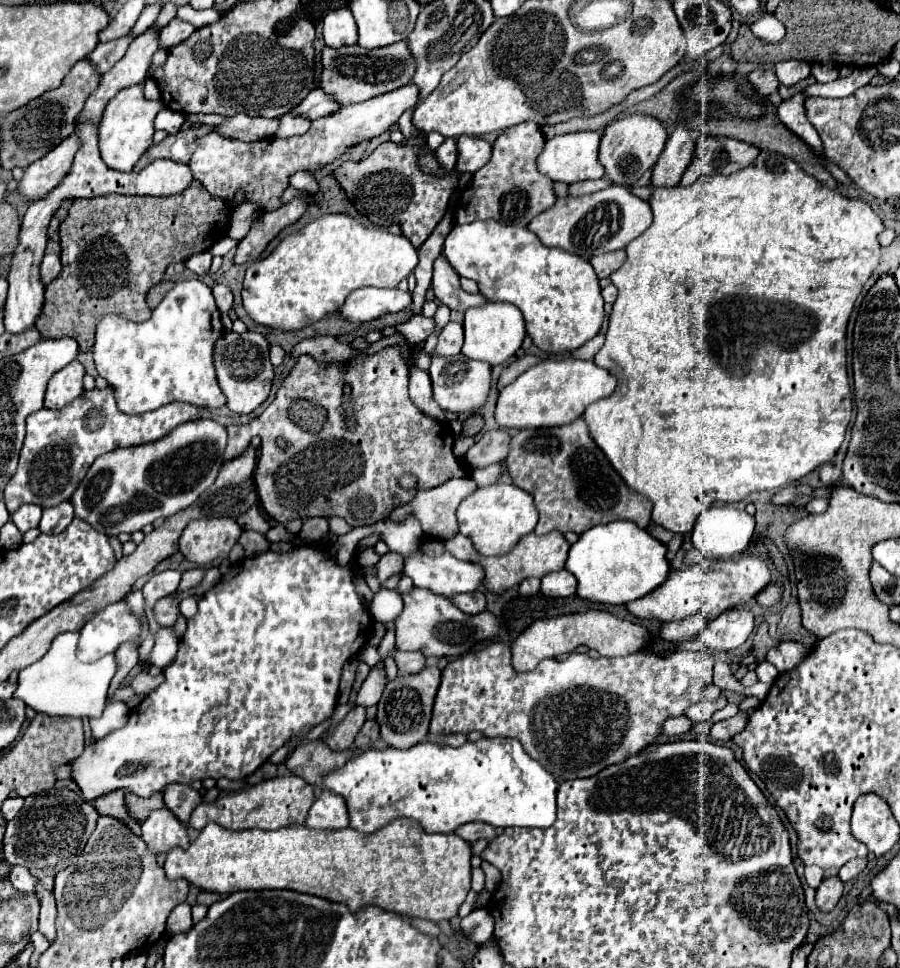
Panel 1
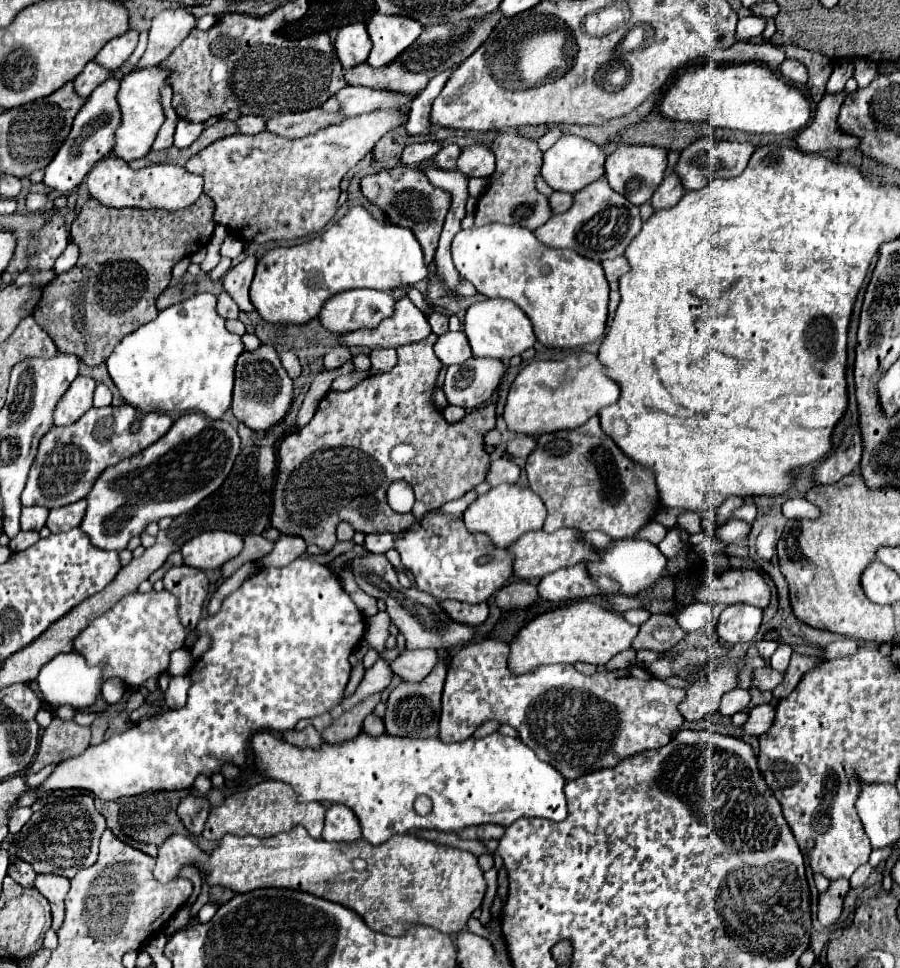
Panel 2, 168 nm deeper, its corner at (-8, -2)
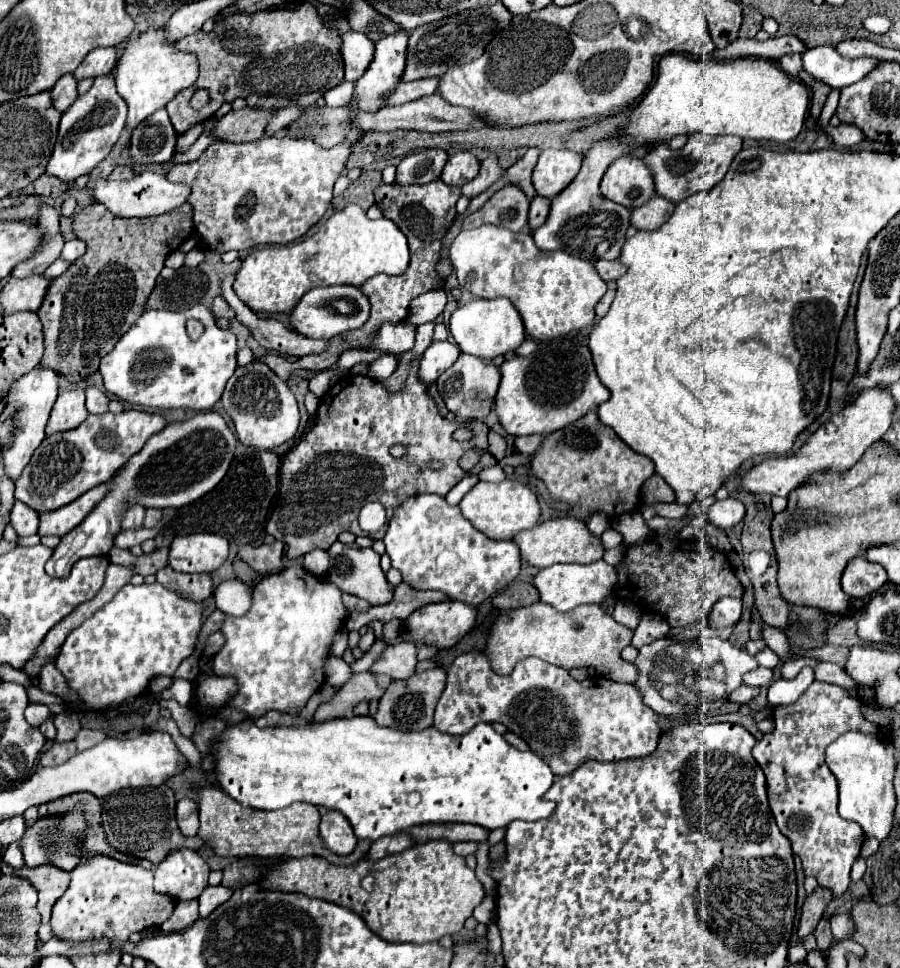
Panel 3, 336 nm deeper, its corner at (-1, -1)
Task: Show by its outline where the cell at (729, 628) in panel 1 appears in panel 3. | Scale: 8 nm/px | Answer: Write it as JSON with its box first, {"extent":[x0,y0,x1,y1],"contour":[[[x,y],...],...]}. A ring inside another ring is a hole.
{"extent":[710,598,742,630],"contour":[[[720,598],[710,614],[710,624],[718,630],[734,626],[742,616],[742,600],[740,598]]]}

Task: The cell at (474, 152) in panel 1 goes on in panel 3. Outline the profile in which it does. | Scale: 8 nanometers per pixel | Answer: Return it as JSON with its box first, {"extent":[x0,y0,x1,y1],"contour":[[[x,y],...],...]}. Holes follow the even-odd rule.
{"extent":[442,152,480,186],"contour":[[[458,152],[452,154],[442,170],[442,180],[450,186],[464,186],[466,182],[470,182],[472,178],[476,178],[480,170],[480,162],[476,160],[474,154],[470,152]]]}

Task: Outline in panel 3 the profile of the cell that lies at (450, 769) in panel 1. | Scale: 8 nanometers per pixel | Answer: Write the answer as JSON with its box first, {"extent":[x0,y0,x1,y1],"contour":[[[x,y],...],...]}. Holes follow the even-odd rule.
{"extent":[210,716,556,840],"contour":[[[352,716],[352,718],[336,718],[336,720],[328,720],[328,722],[310,722],[302,728],[284,728],[284,726],[276,726],[276,728],[258,728],[254,726],[252,720],[244,720],[238,722],[234,726],[228,726],[220,736],[216,736],[210,744],[210,752],[216,758],[216,780],[220,784],[220,788],[232,796],[236,802],[240,802],[242,806],[248,808],[256,808],[256,810],[280,810],[286,808],[294,802],[308,802],[314,806],[324,806],[328,810],[338,810],[340,814],[346,816],[346,820],[350,822],[356,838],[370,838],[370,840],[378,840],[382,836],[390,836],[396,834],[404,828],[416,826],[416,824],[432,824],[432,822],[468,822],[468,824],[478,824],[484,826],[486,830],[496,830],[502,826],[508,826],[514,820],[542,820],[548,818],[552,814],[552,810],[556,808],[554,802],[546,800],[546,792],[554,782],[554,774],[550,770],[550,766],[532,750],[522,752],[514,746],[510,746],[504,736],[500,736],[490,724],[480,722],[476,724],[468,734],[464,736],[452,736],[452,734],[444,734],[438,732],[434,726],[420,730],[420,732],[400,732],[394,728],[382,728],[374,722],[372,716]],[[410,796],[420,796],[418,804],[410,804],[408,798]]]}

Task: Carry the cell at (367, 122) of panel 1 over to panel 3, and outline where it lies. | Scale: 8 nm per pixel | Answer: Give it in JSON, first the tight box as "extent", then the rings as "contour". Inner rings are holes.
{"extent":[166,136,352,254],"contour":[[[262,136],[256,142],[216,142],[212,144],[198,162],[176,164],[170,168],[166,178],[170,182],[180,182],[190,186],[188,204],[192,206],[192,220],[198,236],[206,242],[204,248],[216,254],[224,254],[228,250],[248,250],[258,244],[288,244],[302,238],[310,226],[314,226],[330,206],[332,188],[338,176],[342,174],[346,160],[352,152],[348,142],[342,142],[334,148],[320,148],[312,140],[304,138],[276,138]],[[252,194],[252,200],[246,208],[240,208],[242,200]]]}

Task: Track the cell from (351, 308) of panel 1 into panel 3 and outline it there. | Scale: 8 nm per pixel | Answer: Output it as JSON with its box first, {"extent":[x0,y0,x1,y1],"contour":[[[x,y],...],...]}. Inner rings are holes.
{"extent":[290,286,370,340],"contour":[[[324,286],[324,288],[312,288],[310,292],[306,292],[300,298],[296,308],[290,312],[290,324],[292,324],[292,330],[296,330],[298,334],[304,334],[306,338],[330,340],[346,330],[360,328],[368,320],[368,316],[370,316],[370,302],[360,292],[360,288],[356,288],[356,286]],[[338,300],[346,300],[352,306],[352,312],[348,312],[348,314],[336,312],[334,302],[338,302]]]}

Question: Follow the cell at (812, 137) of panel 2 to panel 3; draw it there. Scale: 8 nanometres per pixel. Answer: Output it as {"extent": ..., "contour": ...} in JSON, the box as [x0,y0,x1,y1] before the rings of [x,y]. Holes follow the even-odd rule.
{"extent":[826,124,864,148],"contour":[[[840,124],[838,128],[828,126],[828,128],[826,128],[826,134],[828,134],[828,136],[832,136],[834,144],[838,144],[838,146],[846,146],[846,148],[850,148],[850,146],[858,144],[858,142],[864,138],[864,134],[862,134],[862,130],[860,130],[860,128],[844,126],[844,124]]]}

